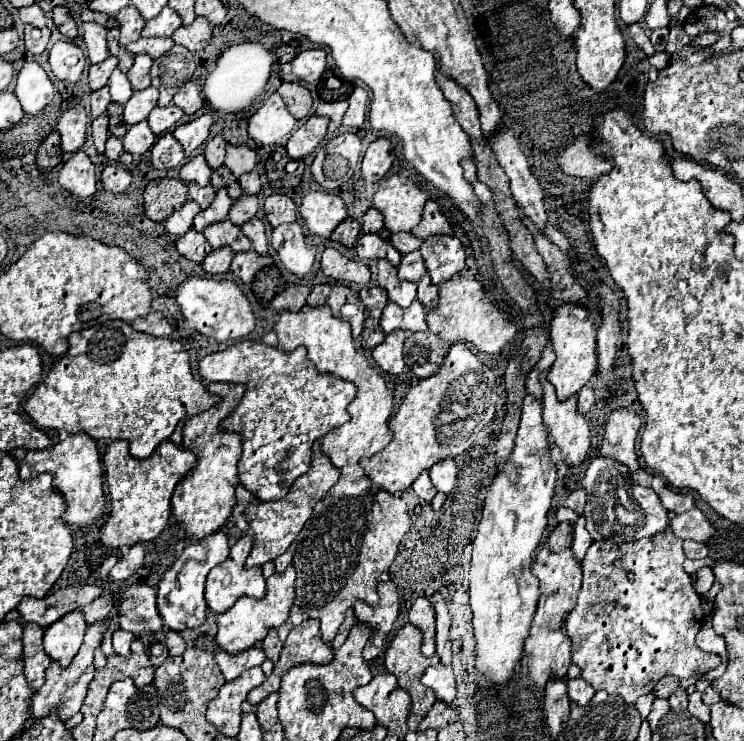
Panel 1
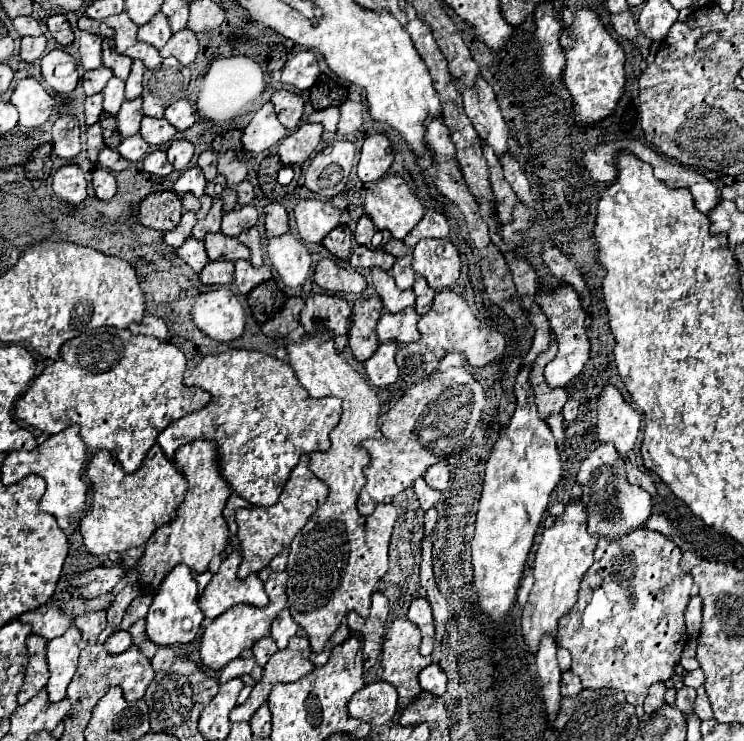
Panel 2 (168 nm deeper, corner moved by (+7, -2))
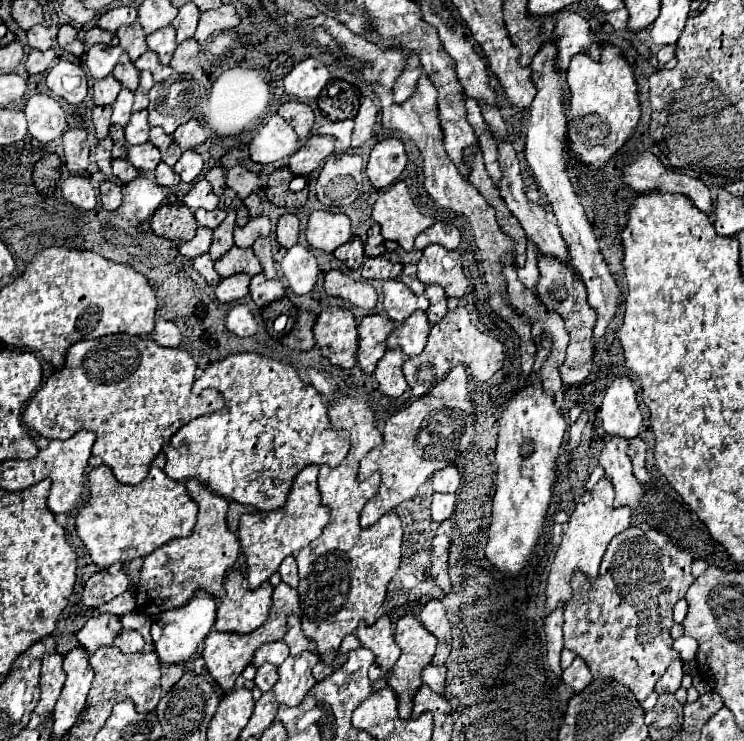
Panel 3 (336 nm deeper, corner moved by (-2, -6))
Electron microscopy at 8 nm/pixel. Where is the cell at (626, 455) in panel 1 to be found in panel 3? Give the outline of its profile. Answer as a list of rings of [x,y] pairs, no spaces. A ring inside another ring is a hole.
[[[627,376],[615,378],[605,390],[601,406],[601,422],[609,436],[635,438],[639,436],[643,416],[637,404],[637,394]]]

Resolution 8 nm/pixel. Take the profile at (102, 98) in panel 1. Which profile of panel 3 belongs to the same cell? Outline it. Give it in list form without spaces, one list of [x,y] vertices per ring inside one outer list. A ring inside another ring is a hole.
[[[95,106],[93,108],[93,126],[97,132],[97,138],[103,140],[109,134],[111,128],[111,106]]]

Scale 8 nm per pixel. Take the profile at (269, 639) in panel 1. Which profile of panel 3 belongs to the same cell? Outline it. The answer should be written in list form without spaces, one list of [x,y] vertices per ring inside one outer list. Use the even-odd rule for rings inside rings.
[[[273,642],[273,644],[265,644],[261,646],[255,656],[253,656],[253,666],[259,668],[265,662],[271,662],[275,666],[281,666],[281,662],[289,656],[289,646],[285,646],[285,642]]]

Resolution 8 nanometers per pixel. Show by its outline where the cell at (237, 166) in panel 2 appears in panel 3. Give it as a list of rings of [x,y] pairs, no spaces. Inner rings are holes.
[[[233,166],[227,170],[227,188],[235,190],[241,200],[247,198],[247,194],[257,190],[257,174],[249,172],[243,166]]]

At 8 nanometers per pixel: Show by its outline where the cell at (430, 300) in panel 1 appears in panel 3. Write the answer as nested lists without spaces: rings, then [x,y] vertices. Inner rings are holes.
[[[437,284],[427,286],[425,296],[427,296],[429,302],[431,302],[431,306],[429,306],[429,310],[427,310],[427,318],[429,318],[431,324],[437,324],[437,322],[447,314],[447,296],[445,296],[445,292],[441,290],[441,286],[437,286]]]

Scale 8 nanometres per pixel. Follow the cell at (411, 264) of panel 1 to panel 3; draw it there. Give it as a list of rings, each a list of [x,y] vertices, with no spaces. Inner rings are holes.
[[[407,264],[407,266],[403,268],[403,272],[401,272],[399,280],[401,280],[403,284],[407,284],[407,286],[413,290],[413,294],[415,294],[415,296],[421,296],[421,294],[425,292],[425,284],[417,278],[415,270],[417,270],[417,266],[415,266],[415,264]]]

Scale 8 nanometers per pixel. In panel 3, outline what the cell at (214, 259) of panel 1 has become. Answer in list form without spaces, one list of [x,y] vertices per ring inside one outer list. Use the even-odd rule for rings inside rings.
[[[235,274],[235,276],[223,278],[215,288],[215,294],[217,294],[217,300],[223,304],[233,304],[237,300],[243,300],[249,294],[249,276]]]

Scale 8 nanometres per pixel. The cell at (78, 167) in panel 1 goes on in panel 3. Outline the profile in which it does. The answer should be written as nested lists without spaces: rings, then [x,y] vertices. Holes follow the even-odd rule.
[[[69,176],[63,186],[61,186],[61,192],[63,192],[63,198],[67,202],[71,202],[73,206],[81,208],[81,210],[93,210],[95,204],[97,204],[97,198],[95,198],[95,190],[91,188],[89,180],[85,176]]]

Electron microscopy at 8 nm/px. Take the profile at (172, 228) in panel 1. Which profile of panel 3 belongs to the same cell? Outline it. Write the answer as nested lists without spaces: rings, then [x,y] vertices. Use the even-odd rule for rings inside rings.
[[[199,228],[193,240],[189,240],[189,242],[185,242],[185,244],[179,246],[179,252],[181,252],[185,258],[197,258],[197,256],[209,252],[211,242],[213,242],[213,230],[209,230],[209,228]]]

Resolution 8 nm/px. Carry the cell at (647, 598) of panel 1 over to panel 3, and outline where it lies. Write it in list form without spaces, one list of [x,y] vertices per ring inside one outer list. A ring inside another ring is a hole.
[[[631,526],[617,534],[607,546],[601,560],[599,576],[589,582],[587,576],[573,576],[573,598],[565,604],[565,648],[585,660],[591,676],[613,676],[619,684],[627,686],[639,702],[643,702],[655,688],[657,678],[667,670],[671,660],[679,656],[673,650],[673,638],[669,634],[673,626],[673,606],[685,598],[689,586],[695,582],[691,574],[693,556],[679,550],[665,534],[657,530],[641,530]]]

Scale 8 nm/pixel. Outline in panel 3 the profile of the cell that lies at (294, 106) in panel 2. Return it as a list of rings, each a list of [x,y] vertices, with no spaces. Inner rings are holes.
[[[291,100],[291,102],[285,102],[281,104],[279,112],[277,112],[281,118],[285,118],[293,130],[297,132],[297,136],[301,140],[305,140],[311,132],[311,126],[313,126],[313,110],[309,104],[305,102],[297,102],[297,100]]]

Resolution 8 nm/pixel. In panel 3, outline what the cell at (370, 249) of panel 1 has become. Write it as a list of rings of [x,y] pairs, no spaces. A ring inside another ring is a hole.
[[[377,256],[377,258],[365,258],[361,276],[365,280],[391,280],[391,278],[397,278],[401,270],[403,270],[401,264],[393,264],[383,256]]]

